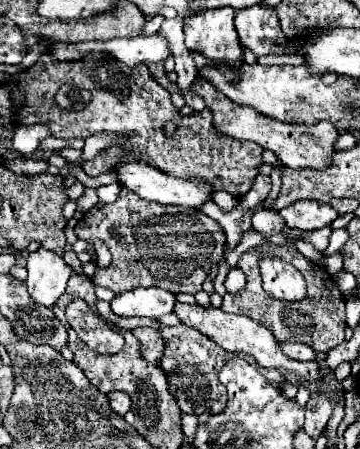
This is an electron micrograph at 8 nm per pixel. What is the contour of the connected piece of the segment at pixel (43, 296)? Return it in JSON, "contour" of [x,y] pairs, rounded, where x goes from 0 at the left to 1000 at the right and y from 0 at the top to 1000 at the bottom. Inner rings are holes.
{"contour":[[[106,555],[83,563],[78,586],[78,653],[94,670],[144,684],[156,666],[183,648],[183,630],[200,617],[200,595],[156,563]]]}

